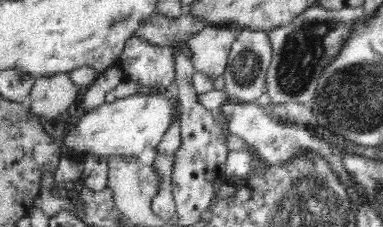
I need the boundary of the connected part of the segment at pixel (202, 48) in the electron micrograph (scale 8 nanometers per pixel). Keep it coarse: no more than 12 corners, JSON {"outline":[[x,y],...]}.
{"outline":[[240,23],[210,25],[186,43],[194,70],[216,79]]}

